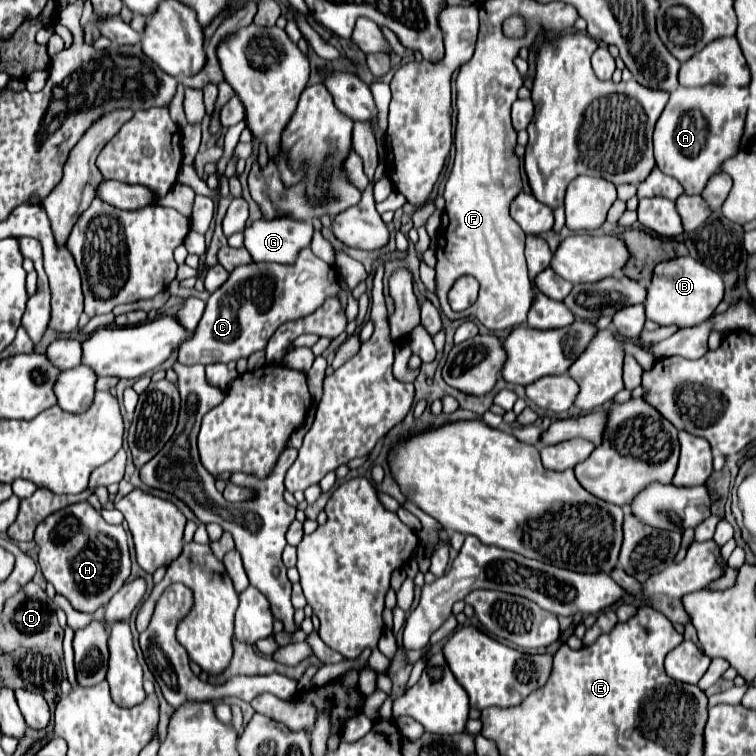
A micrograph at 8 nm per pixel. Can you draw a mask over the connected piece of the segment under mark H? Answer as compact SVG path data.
M80 501L48 515L34 533L40 547L38 565L56 593L64 595L76 611L94 613L106 605L126 583L132 569L128 535L122 525L108 525L102 515L88 503Z

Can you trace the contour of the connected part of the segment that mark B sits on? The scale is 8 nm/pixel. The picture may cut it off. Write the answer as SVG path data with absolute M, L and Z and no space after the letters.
M678 257L672 261L662 261L654 269L652 283L648 287L646 301L646 317L660 325L676 325L676 327L694 327L702 321L710 319L724 299L724 281L722 277L702 265L692 257Z

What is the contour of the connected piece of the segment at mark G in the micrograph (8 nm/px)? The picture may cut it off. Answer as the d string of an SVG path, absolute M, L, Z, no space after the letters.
M276 217L276 219L258 219L250 227L244 229L244 243L250 251L252 259L258 263L280 263L292 265L298 259L298 253L312 243L312 223L292 221L290 217Z

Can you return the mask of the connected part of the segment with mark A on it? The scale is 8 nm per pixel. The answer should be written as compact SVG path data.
M704 85L678 87L654 129L656 165L674 177L686 195L700 195L712 175L722 173L722 163L740 151L750 93L746 87Z

